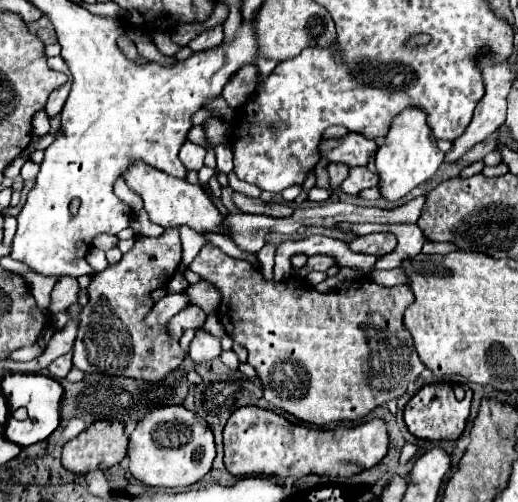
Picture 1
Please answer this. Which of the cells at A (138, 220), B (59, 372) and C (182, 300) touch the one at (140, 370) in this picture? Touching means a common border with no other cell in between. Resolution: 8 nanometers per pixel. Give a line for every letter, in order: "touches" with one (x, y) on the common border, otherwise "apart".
A: touches (150, 236)
B: touches (71, 360)
C: touches (155, 323)

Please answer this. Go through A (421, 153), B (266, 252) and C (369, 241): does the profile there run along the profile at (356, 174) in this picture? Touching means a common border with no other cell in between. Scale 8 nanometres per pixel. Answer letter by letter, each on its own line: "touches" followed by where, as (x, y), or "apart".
A: touches (378, 178)
B: apart
C: apart

